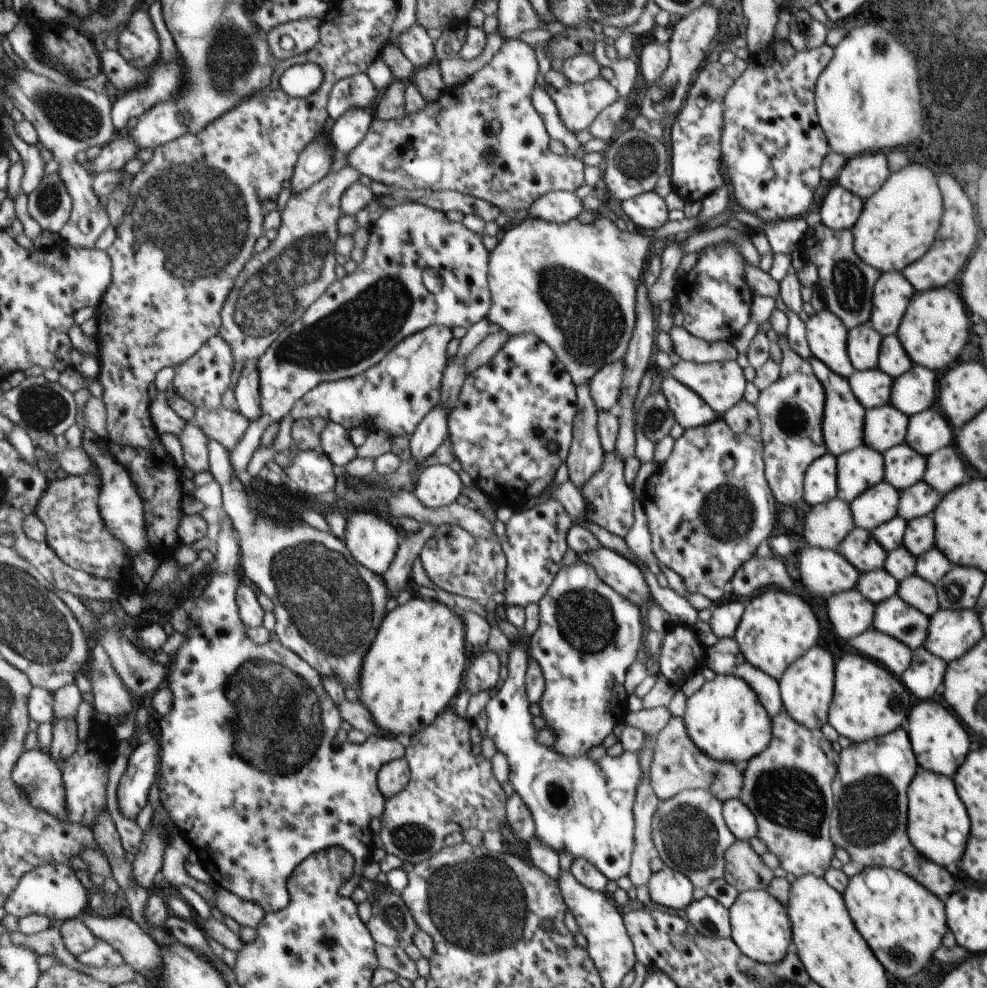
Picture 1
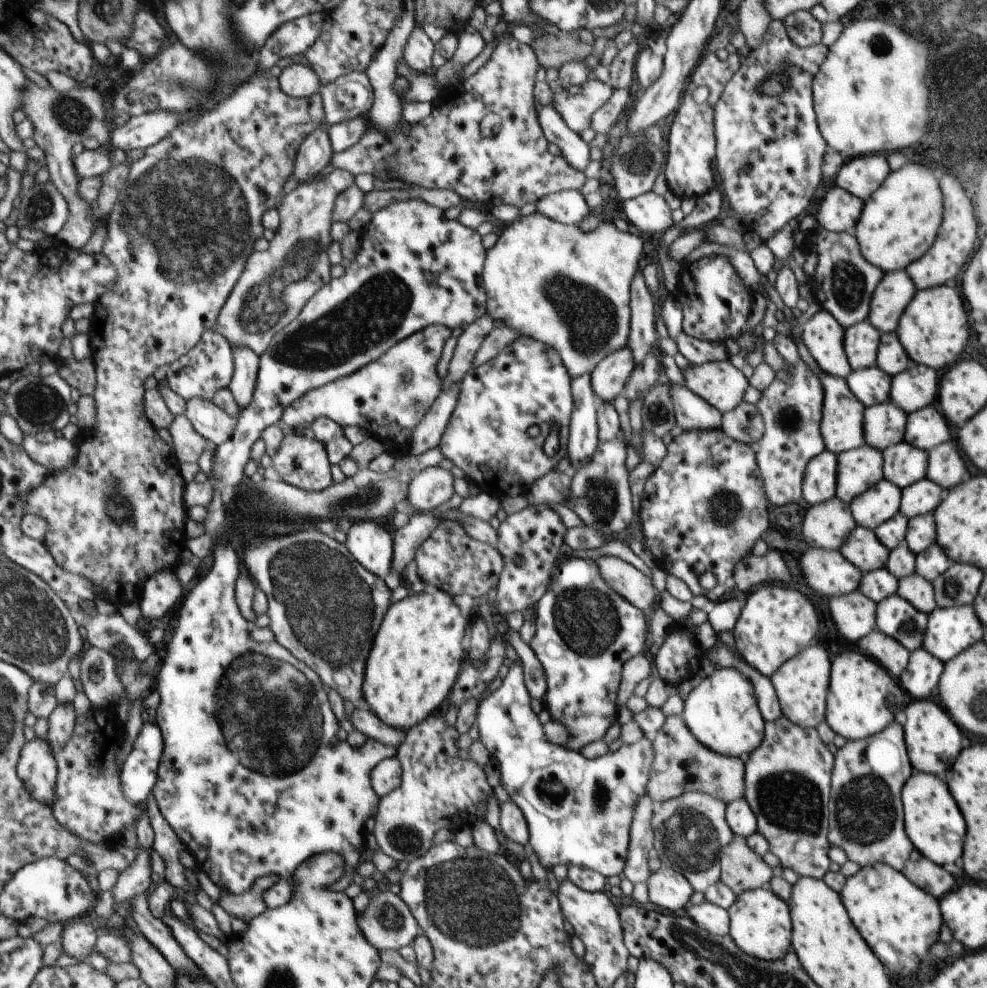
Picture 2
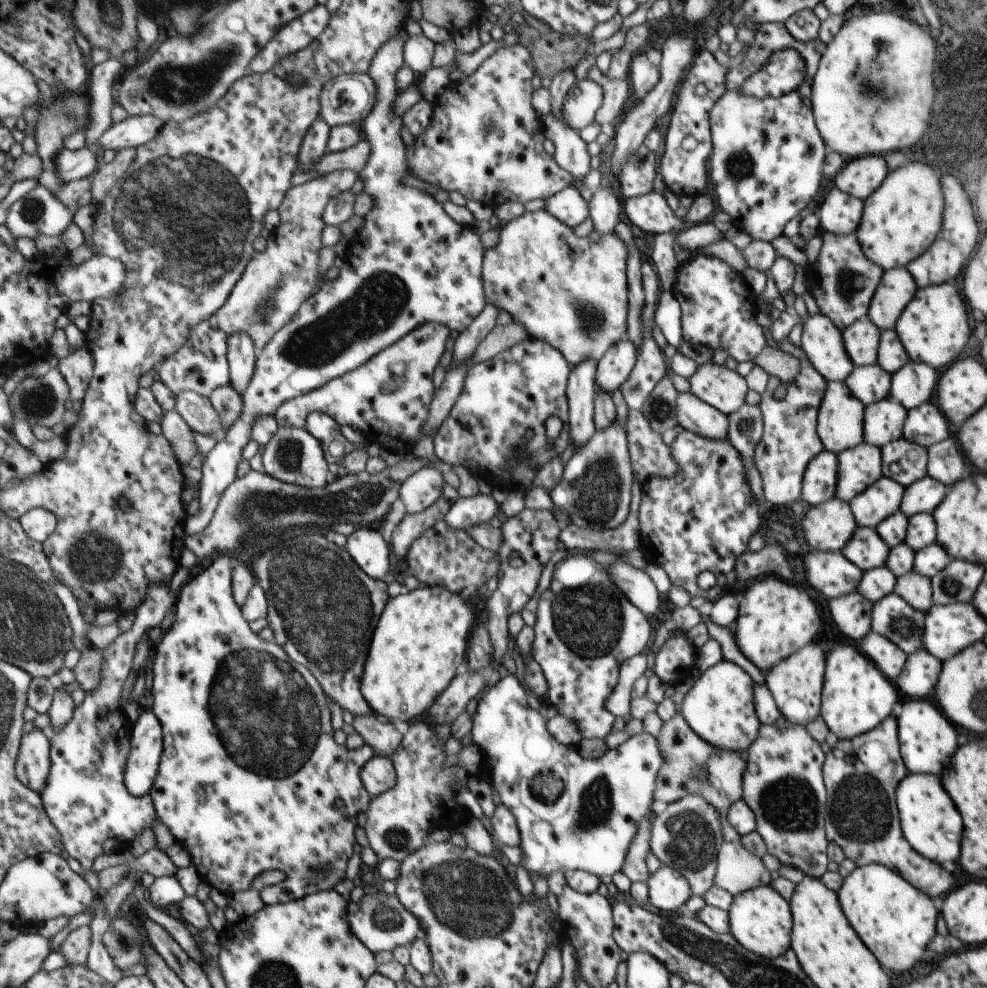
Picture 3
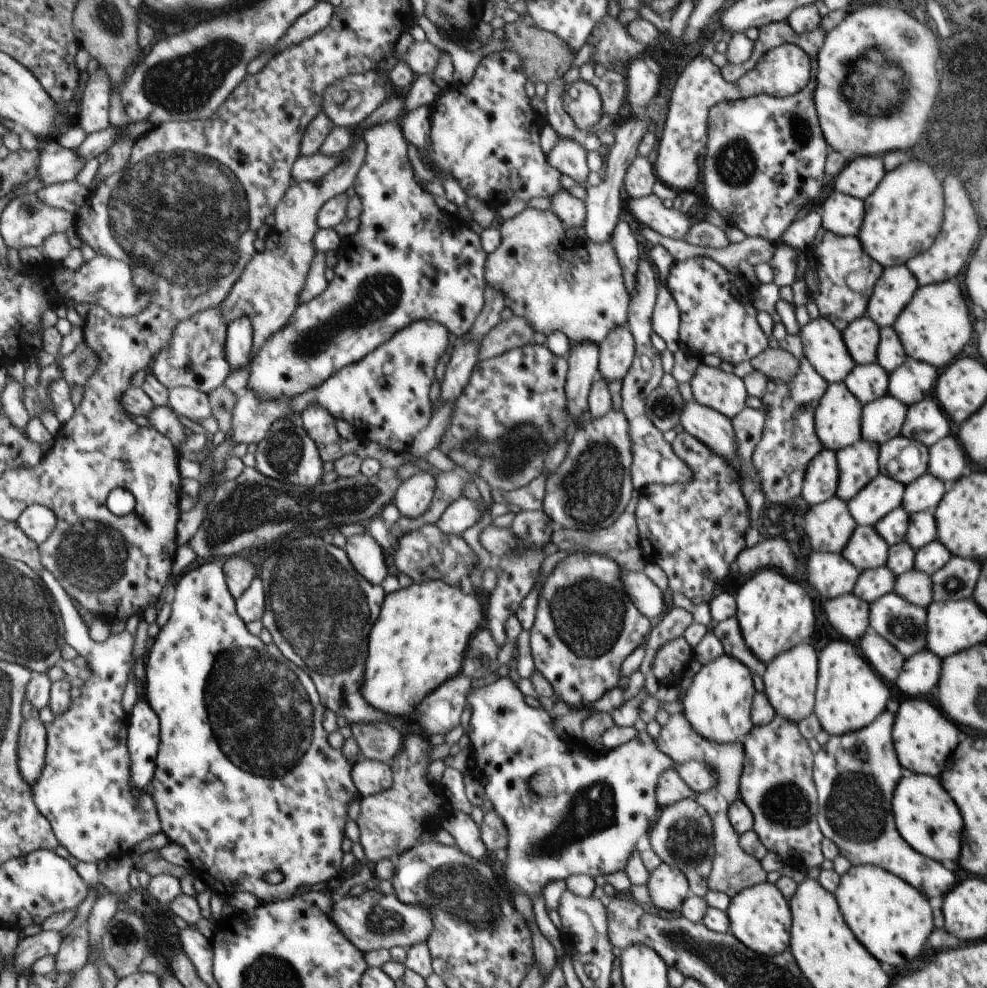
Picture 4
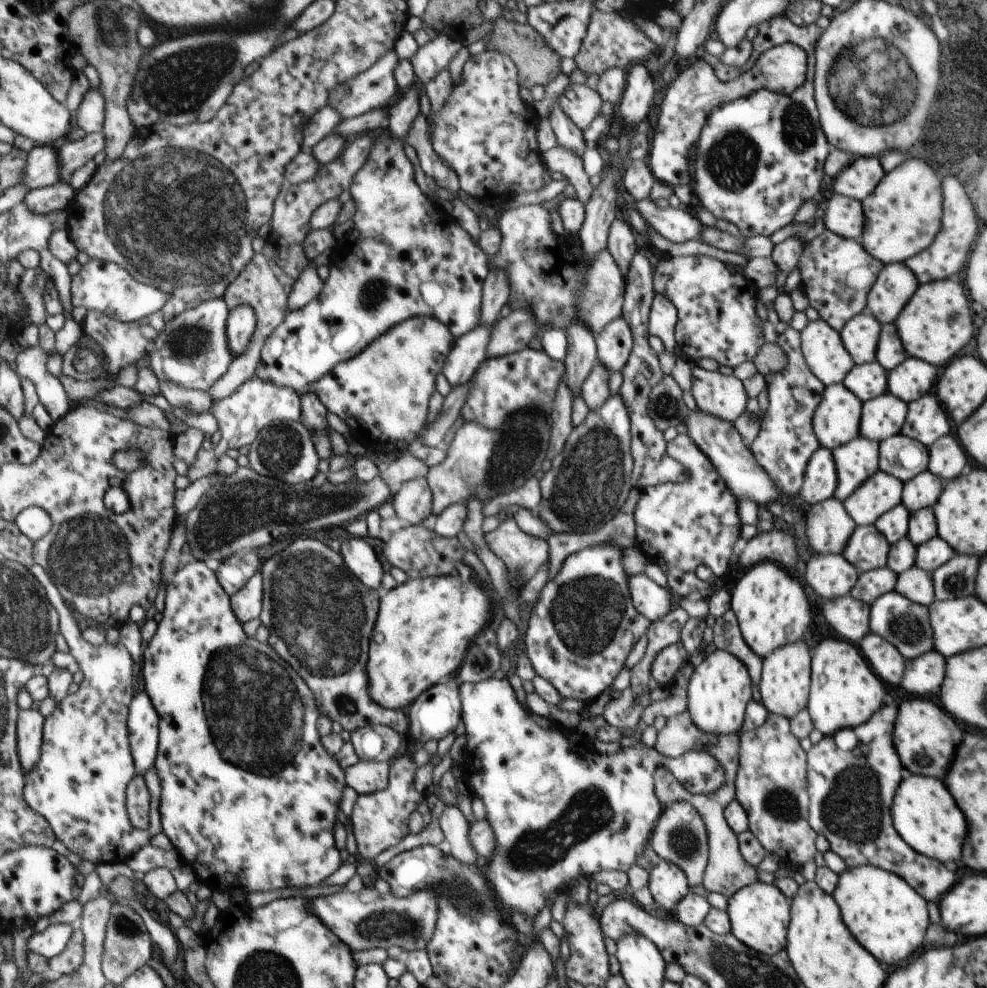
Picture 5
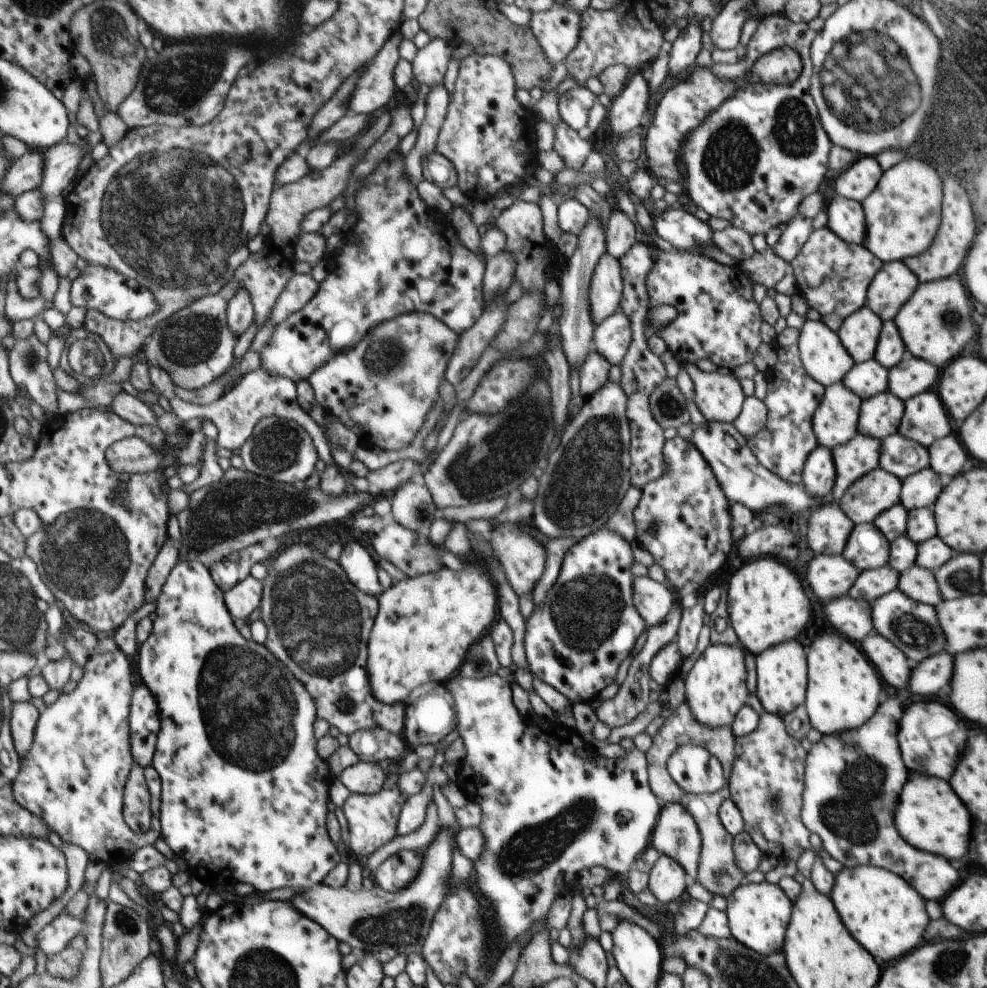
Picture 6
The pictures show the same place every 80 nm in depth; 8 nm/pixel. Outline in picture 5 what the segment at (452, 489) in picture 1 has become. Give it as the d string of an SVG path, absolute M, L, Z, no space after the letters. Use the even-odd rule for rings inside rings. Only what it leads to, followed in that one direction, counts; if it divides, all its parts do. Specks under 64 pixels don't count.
M417 477L401 483L397 492L391 496L395 516L411 525L419 525L431 514L431 493L425 477Z

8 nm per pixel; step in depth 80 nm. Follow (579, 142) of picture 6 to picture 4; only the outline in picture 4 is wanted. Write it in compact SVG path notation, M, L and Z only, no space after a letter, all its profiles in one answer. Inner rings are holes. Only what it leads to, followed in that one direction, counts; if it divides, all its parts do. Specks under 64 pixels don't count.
M559 77L551 80L546 85L547 92L543 98L543 101L545 101L546 124L556 133L558 138L571 138L573 140L577 128L563 106L566 83Z

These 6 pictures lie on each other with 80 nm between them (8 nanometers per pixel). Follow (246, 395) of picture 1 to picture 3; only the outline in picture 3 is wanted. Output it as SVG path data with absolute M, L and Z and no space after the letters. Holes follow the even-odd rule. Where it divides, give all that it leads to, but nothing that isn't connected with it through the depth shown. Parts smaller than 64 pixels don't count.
M246 333L229 337L228 359L231 366L232 388L243 395L250 386L258 361L258 349Z

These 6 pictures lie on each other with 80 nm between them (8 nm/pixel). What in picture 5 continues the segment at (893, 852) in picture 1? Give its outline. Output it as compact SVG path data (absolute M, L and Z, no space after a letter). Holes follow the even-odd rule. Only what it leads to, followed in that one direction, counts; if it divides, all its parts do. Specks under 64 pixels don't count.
M885 705L874 712L863 725L852 729L857 744L851 751L841 751L833 743L832 735L823 735L819 742L812 744L808 752L808 823L814 831L821 833L829 844L829 850L842 858L847 868L873 865L896 873L921 898L937 903L951 890L955 884L955 876L943 866L943 863L939 864L939 861L932 857L923 856L909 848L893 828L889 812L895 789L901 782L901 763L897 760L897 753L891 742L891 730L897 711L893 706Z

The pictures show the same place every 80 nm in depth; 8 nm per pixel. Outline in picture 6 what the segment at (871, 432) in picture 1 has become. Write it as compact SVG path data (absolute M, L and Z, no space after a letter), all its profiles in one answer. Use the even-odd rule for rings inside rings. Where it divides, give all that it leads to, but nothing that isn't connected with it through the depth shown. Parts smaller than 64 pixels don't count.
M888 390L865 399L861 404L859 432L882 441L899 432L904 402Z

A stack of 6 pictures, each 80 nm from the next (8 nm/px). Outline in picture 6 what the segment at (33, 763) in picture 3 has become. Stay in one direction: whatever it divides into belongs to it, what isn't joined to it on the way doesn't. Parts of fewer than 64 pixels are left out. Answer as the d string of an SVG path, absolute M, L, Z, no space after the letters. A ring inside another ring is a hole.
M31 702L14 703L11 719L12 735L21 758L26 757L34 745L39 719L39 710Z

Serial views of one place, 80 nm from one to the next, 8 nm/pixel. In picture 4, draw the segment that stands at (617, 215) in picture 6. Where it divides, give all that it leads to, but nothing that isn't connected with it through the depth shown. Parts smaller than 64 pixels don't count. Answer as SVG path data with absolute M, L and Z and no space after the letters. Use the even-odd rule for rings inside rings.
M619 219L611 231L610 243L616 251L617 260L623 267L624 284L627 286L632 300L639 260L639 252L637 251L639 237L631 233L631 230L630 224Z

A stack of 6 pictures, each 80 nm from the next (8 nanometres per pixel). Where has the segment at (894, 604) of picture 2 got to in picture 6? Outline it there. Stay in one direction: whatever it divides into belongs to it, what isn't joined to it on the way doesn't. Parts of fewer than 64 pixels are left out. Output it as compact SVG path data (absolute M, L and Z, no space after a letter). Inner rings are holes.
M897 588L871 603L871 619L875 632L885 637L885 640L892 641L905 656L909 657L909 660L914 660L915 663L936 655L939 651L947 650L947 638L940 628L936 609L932 605L914 601Z

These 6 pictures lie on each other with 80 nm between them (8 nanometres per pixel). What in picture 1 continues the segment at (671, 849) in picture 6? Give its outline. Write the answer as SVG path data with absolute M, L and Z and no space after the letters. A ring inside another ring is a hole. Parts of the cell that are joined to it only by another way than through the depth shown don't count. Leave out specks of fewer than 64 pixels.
M685 789L661 800L652 814L650 835L663 866L684 873L693 888L705 889L725 874L725 852L736 840L721 818L721 802L703 789Z

